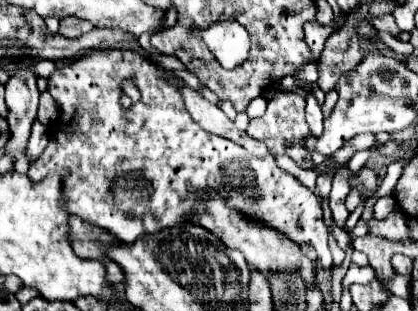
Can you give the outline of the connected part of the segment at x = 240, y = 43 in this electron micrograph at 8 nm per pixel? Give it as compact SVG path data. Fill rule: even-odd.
M217 22L207 30L199 30L197 38L201 38L219 64L227 70L239 66L249 54L249 34L237 22Z

